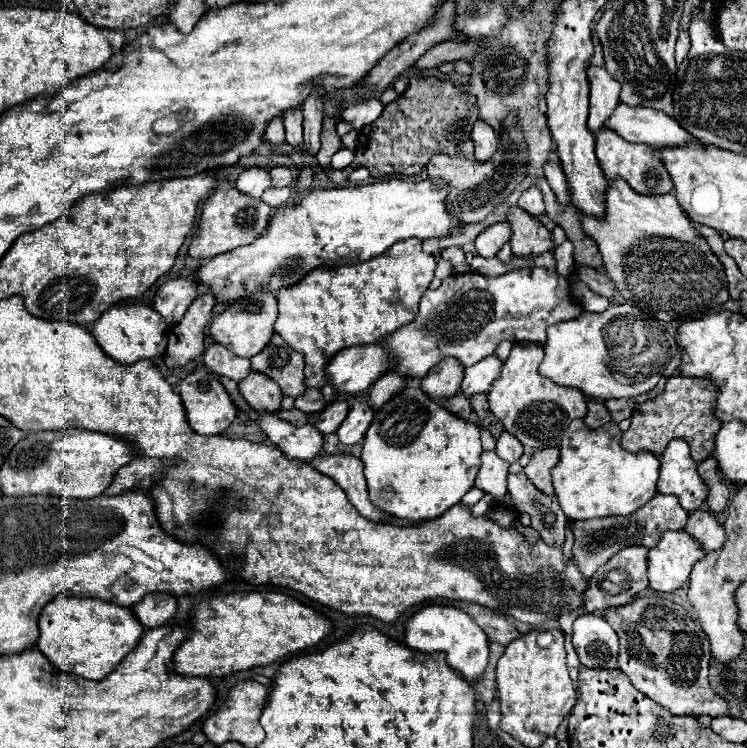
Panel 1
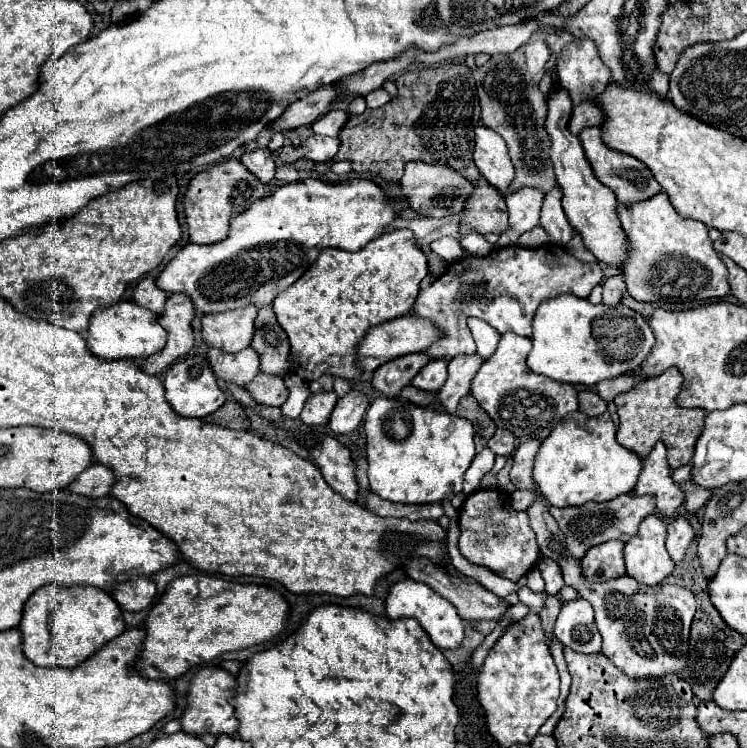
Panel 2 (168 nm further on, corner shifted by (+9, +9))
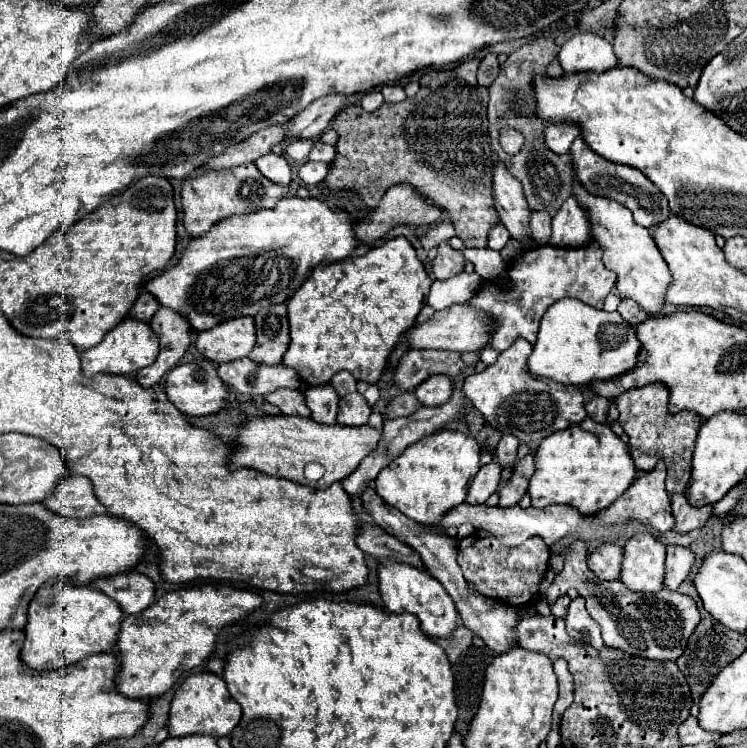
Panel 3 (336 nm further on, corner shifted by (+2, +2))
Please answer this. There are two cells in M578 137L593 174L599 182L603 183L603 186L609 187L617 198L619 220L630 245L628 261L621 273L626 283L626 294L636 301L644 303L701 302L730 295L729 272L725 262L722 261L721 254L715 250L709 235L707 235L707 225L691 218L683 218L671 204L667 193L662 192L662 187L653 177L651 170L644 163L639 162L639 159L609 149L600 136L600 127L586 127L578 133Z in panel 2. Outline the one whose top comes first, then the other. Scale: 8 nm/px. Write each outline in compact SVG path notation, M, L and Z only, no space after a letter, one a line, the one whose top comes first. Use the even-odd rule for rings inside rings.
M586 127L578 133L578 137L593 174L599 182L603 183L603 186L611 189L612 194L615 194L617 198L618 204L631 206L632 204L648 201L648 199L652 199L659 192L662 192L661 185L644 163L639 162L639 159L635 159L631 155L609 149L603 143L603 138L600 136L600 127Z
M659 192L652 199L631 206L618 204L618 214L621 227L627 234L630 245L628 261L621 273L626 283L626 294L638 302L643 301L644 303L701 302L730 295L729 272L725 262L722 261L721 254L715 250L707 235L707 225L691 218L683 218L671 204L667 193Z

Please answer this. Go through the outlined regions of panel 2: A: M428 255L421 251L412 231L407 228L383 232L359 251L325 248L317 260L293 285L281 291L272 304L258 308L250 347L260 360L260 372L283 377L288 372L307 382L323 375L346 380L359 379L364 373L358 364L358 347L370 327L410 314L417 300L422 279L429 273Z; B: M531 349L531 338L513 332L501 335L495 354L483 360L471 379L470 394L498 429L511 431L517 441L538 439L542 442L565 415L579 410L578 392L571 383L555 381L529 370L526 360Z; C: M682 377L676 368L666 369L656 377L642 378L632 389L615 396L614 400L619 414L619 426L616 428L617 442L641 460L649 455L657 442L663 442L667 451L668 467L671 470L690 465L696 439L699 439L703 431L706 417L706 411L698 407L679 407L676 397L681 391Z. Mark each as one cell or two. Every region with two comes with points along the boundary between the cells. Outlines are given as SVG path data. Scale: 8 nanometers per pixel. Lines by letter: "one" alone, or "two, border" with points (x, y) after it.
A: two, border (272, 304), (275, 318), (288, 341), (290, 371)
B: one
C: one

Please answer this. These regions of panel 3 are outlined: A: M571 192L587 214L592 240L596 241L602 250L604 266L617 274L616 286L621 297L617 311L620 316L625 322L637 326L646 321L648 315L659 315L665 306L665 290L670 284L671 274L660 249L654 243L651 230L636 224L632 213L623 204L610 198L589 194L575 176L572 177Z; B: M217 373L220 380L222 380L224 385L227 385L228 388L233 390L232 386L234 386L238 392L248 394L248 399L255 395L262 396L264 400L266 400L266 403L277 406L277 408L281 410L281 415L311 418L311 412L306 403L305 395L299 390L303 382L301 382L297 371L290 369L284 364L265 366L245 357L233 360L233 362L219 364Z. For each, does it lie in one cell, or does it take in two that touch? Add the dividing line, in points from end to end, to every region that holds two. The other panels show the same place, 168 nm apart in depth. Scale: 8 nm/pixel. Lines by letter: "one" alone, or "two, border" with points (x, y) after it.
A: two, border (621, 298), (630, 297), (648, 314)
B: two, border (298, 389), (294, 387), (279, 387), (262, 396)

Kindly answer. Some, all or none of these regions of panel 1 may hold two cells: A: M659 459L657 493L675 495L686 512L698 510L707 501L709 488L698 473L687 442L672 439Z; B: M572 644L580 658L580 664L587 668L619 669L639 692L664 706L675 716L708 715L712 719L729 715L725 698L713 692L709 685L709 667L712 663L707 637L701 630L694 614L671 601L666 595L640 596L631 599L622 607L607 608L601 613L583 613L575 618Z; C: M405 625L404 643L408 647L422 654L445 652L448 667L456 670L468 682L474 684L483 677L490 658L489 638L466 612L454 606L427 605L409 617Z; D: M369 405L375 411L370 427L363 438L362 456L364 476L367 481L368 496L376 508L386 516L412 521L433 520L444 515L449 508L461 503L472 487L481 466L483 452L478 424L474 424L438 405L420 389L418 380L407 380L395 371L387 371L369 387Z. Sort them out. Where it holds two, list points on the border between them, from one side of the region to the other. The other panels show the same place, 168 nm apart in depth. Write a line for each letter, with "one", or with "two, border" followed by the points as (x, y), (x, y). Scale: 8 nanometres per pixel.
A: one
B: two, border (601, 612), (605, 621), (617, 635), (617, 661), (619, 668)
C: one
D: two, border (408, 380), (395, 394), (374, 410)

